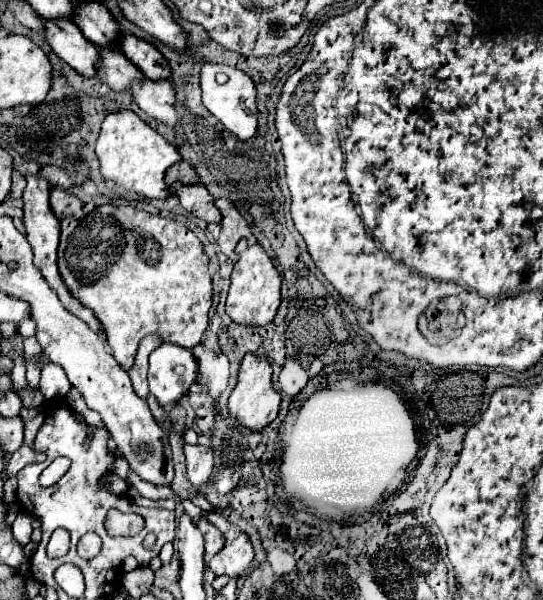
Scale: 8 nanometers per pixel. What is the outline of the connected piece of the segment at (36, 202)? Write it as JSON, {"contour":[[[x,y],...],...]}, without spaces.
{"contour":[[[28,175],[26,177],[26,187],[24,187],[24,195],[22,195],[22,199],[24,199],[24,225],[26,225],[26,239],[28,239],[28,243],[30,243],[30,247],[32,247],[32,253],[34,253],[34,265],[40,269],[40,273],[44,275],[44,279],[46,279],[46,283],[56,291],[56,295],[58,295],[58,299],[62,301],[62,305],[72,313],[72,315],[76,315],[78,319],[82,319],[92,331],[102,331],[102,327],[100,327],[100,321],[96,319],[96,315],[88,309],[88,307],[84,307],[78,299],[74,299],[72,297],[72,293],[68,291],[68,287],[64,285],[64,281],[62,281],[62,277],[60,277],[60,273],[58,273],[58,265],[56,265],[56,249],[58,249],[58,239],[60,239],[60,221],[56,219],[56,215],[54,215],[54,211],[52,211],[52,207],[50,207],[50,203],[48,203],[48,197],[50,197],[50,183],[44,179],[44,177],[40,177],[40,175]]]}

